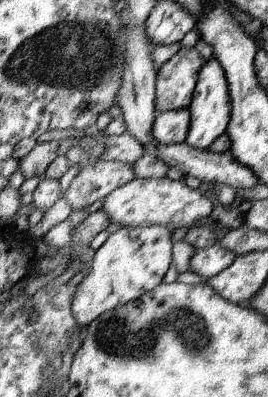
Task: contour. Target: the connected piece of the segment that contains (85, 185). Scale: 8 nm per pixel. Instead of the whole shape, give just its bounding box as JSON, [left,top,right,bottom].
[63,159,136,210]

